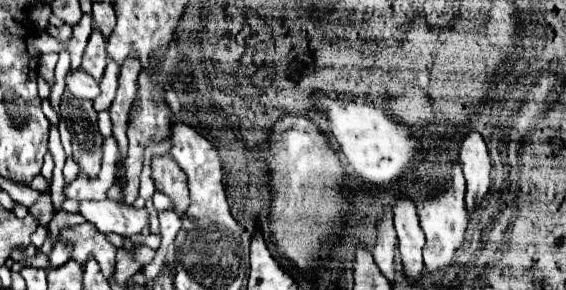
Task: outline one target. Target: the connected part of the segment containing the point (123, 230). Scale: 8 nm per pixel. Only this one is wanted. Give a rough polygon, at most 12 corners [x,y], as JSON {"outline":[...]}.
{"outline":[[109,198],[79,201],[100,233],[141,233],[147,209]]}

